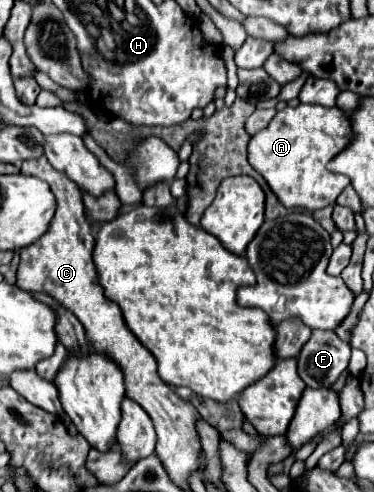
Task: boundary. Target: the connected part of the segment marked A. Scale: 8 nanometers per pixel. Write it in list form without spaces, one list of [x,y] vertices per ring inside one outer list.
[[[299,104],[297,108],[285,108],[275,114],[275,118],[269,122],[267,128],[257,132],[249,142],[249,164],[267,180],[271,190],[277,194],[281,204],[285,208],[307,208],[307,210],[319,210],[329,204],[335,204],[337,196],[343,192],[343,188],[349,184],[349,178],[343,174],[335,174],[327,168],[327,164],[345,150],[355,138],[353,126],[351,126],[351,114],[341,110],[339,106],[321,106],[321,104]]]

